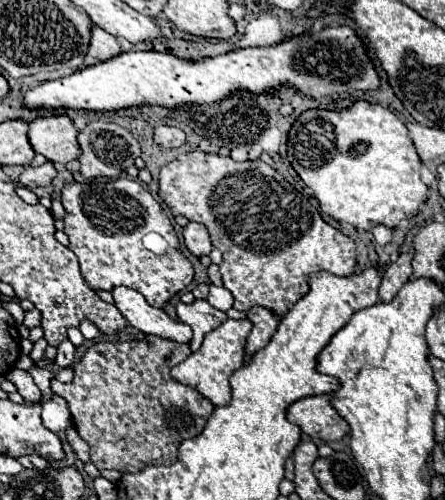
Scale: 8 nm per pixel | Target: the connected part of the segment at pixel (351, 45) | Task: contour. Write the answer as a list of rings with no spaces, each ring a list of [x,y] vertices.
[[[339,25],[339,27],[325,27],[319,33],[313,33],[309,37],[293,37],[291,41],[285,41],[277,47],[247,47],[247,49],[231,51],[221,57],[209,57],[203,61],[183,61],[173,55],[165,55],[157,51],[123,53],[119,57],[109,59],[107,63],[85,67],[77,73],[71,73],[55,81],[45,81],[43,85],[27,91],[23,99],[27,107],[69,107],[69,109],[89,109],[89,111],[115,111],[115,109],[123,109],[131,105],[165,105],[165,107],[177,107],[185,103],[203,105],[203,103],[215,103],[233,91],[261,93],[261,91],[275,91],[281,85],[293,85],[297,91],[303,91],[309,97],[323,99],[333,93],[377,89],[379,77],[357,33],[351,27]]]

